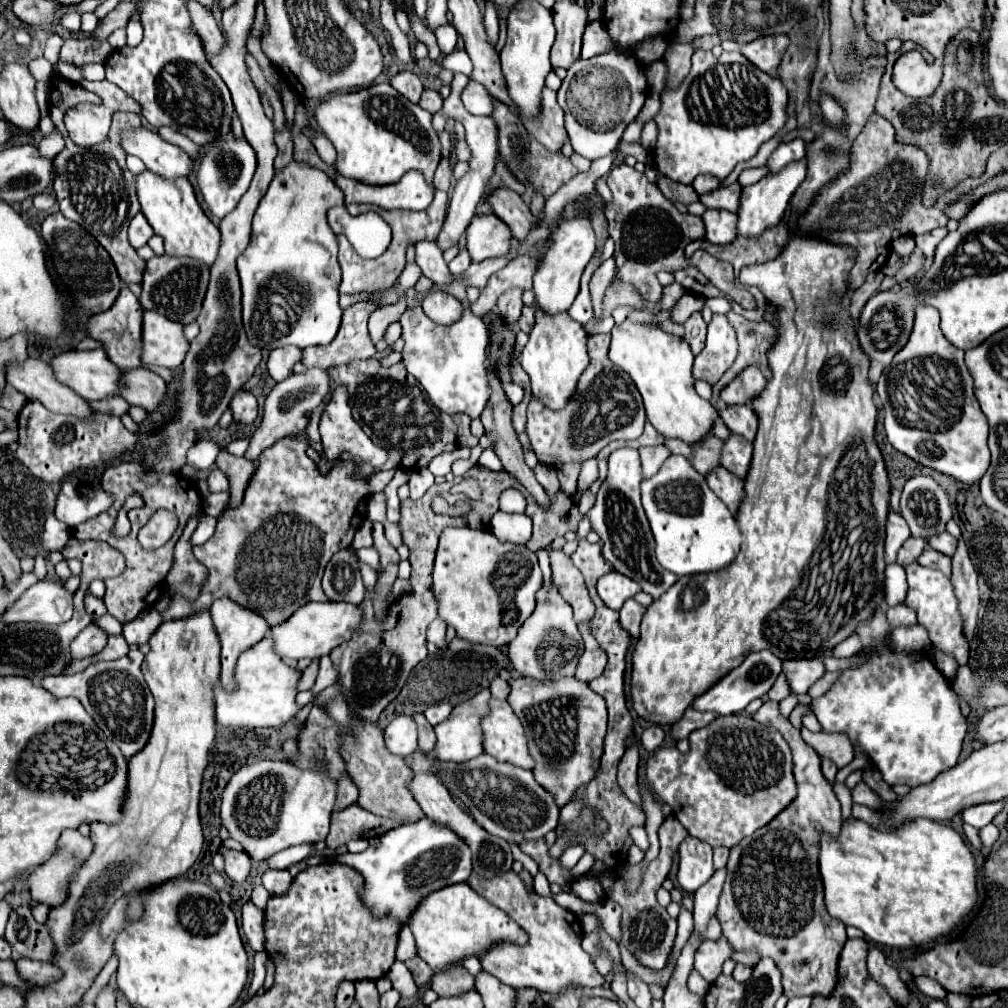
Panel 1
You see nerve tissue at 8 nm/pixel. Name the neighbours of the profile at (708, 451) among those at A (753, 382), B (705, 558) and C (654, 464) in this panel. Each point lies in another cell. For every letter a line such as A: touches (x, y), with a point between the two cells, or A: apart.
A: apart
B: touches (696, 469)
C: apart

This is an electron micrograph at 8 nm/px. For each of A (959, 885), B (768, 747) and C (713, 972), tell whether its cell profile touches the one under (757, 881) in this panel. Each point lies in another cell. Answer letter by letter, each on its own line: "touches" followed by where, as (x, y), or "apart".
A: touches (821, 878)
B: touches (792, 774)
C: touches (729, 942)

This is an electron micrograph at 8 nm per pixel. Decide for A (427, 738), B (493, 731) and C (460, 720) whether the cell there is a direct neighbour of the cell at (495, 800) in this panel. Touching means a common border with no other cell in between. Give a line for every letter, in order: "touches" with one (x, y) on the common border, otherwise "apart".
A: touches (425, 751)
B: touches (507, 761)
C: touches (455, 761)

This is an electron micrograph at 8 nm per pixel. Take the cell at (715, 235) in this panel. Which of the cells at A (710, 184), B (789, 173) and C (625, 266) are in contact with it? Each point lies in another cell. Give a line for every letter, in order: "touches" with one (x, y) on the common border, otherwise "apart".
A: apart
B: touches (736, 223)
C: touches (704, 227)

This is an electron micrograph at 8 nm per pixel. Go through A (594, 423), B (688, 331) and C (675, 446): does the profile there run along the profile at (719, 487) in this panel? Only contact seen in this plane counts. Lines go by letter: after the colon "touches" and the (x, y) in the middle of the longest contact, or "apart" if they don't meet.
A: apart
B: apart
C: apart

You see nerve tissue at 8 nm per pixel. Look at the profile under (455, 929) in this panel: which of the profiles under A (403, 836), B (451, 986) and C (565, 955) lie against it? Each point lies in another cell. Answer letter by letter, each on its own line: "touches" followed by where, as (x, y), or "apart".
A: touches (429, 894)
B: touches (445, 966)
C: touches (506, 914)

